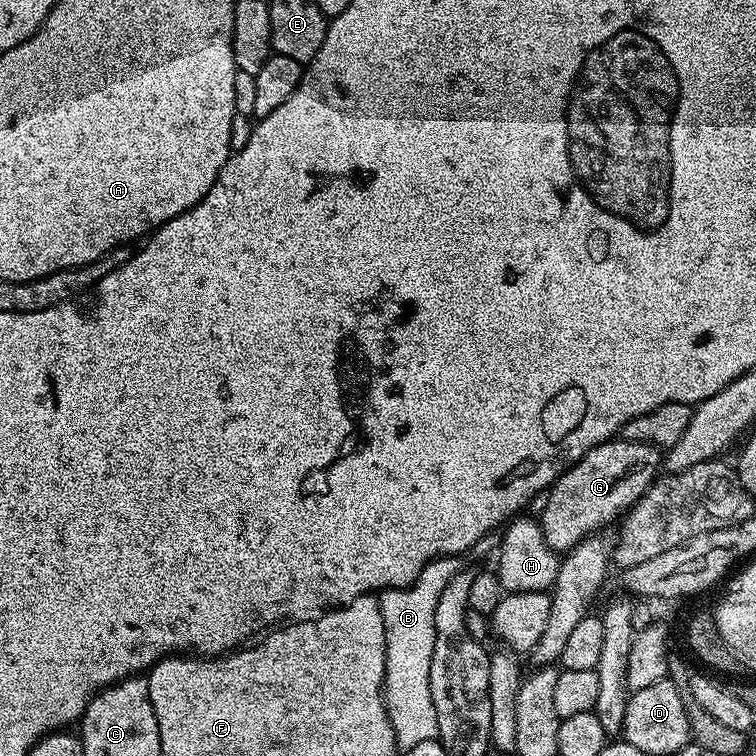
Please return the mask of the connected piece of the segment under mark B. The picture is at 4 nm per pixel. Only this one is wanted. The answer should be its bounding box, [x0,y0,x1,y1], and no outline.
[378,556,461,749]

